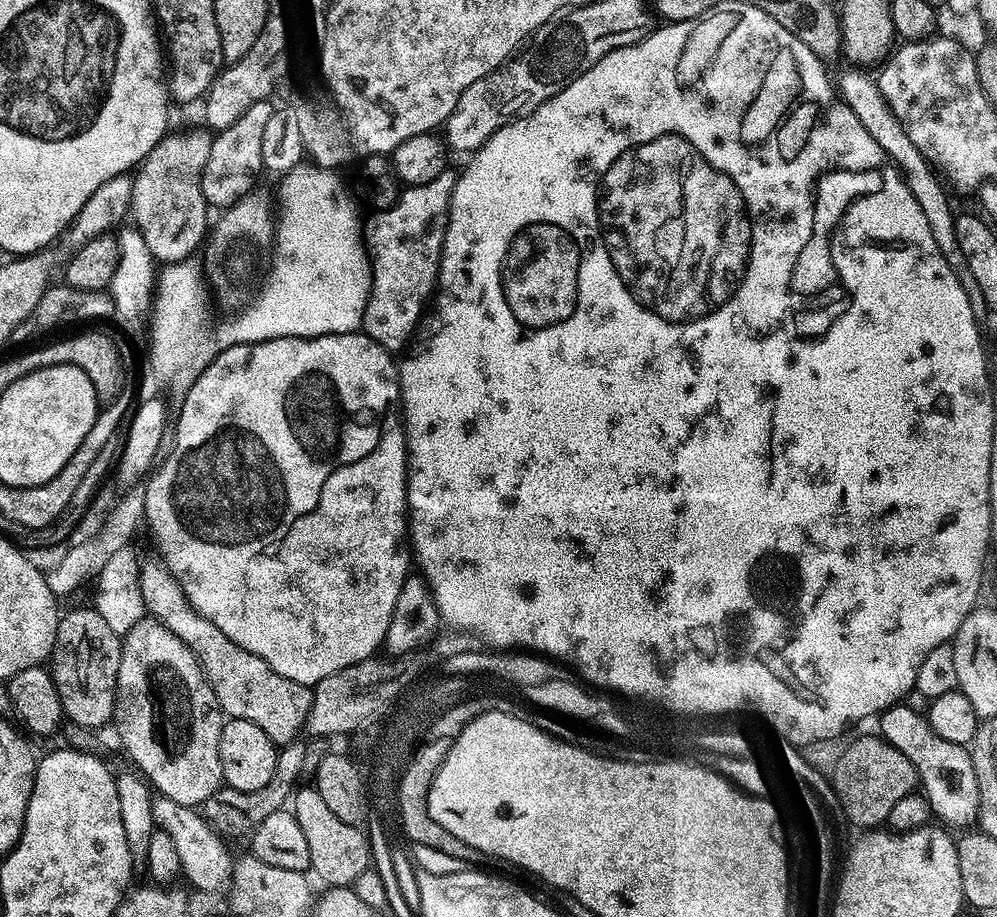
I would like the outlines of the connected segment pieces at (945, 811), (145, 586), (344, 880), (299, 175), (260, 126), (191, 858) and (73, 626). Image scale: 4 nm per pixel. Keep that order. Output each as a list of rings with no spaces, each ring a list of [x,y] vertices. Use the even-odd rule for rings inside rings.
[[[902,702],[885,708],[879,713],[879,720],[879,735],[884,737],[887,744],[894,746],[894,750],[910,758],[922,795],[931,808],[931,815],[945,825],[957,824],[960,830],[967,829],[967,824],[975,825],[980,813],[980,799],[971,751],[963,744],[938,738],[938,734],[932,732],[927,719],[921,713],[907,708]]]
[[[159,559],[144,560],[140,567],[140,588],[144,611],[151,619],[156,620],[170,634],[174,634],[196,656],[204,679],[212,688],[216,699],[216,707],[225,717],[233,720],[252,722],[261,728],[273,744],[282,746],[301,729],[303,721],[312,704],[313,689],[307,684],[290,682],[290,678],[282,678],[262,658],[250,654],[250,650],[242,650],[218,626],[208,621],[186,598],[180,584],[172,577],[172,571]]]
[[[311,787],[302,789],[300,793],[296,792],[294,799],[298,801],[298,810],[294,814],[302,814],[302,822],[304,822],[302,826],[306,826],[308,832],[322,834],[322,836],[316,836],[318,842],[326,840],[326,846],[318,846],[316,840],[312,842],[314,854],[324,854],[324,856],[314,856],[314,860],[308,860],[311,875],[313,877],[316,875],[328,888],[352,886],[370,864],[369,843],[366,841],[365,833],[363,831],[360,833],[356,824],[347,824],[333,815]],[[320,848],[324,848],[324,850],[320,850]],[[326,848],[330,852],[326,852]],[[326,854],[330,854],[330,856],[326,856]]]
[[[298,166],[294,168],[292,171],[288,172],[287,175],[283,177],[284,182],[280,186],[280,204],[278,200],[278,219],[276,222],[276,242],[272,249],[272,267],[269,268],[268,274],[266,277],[266,283],[263,288],[260,289],[255,300],[252,301],[251,304],[248,305],[247,308],[243,309],[239,313],[240,316],[236,321],[233,322],[232,325],[229,326],[228,329],[225,330],[224,336],[225,341],[228,344],[257,344],[258,342],[262,342],[263,340],[269,340],[270,338],[282,338],[283,336],[329,336],[330,334],[346,334],[347,332],[355,332],[357,329],[361,327],[364,323],[364,311],[366,310],[366,302],[368,301],[368,295],[370,294],[370,290],[372,289],[372,263],[368,261],[368,249],[364,247],[364,233],[362,231],[362,216],[359,216],[356,213],[356,204],[352,201],[352,196],[350,193],[344,189],[344,184],[342,181],[336,177],[337,173],[330,168],[322,168],[319,166],[307,166],[308,168],[304,168],[305,166]]]
[[[271,99],[259,100],[258,102],[254,102],[254,106],[250,106],[250,110],[246,110],[246,114],[242,114],[242,118],[238,118],[238,122],[234,122],[234,126],[230,126],[226,130],[222,130],[216,135],[213,135],[212,145],[210,146],[210,158],[206,158],[206,166],[204,167],[204,173],[202,174],[202,194],[205,196],[205,198],[207,198],[209,205],[215,206],[217,209],[223,210],[227,208],[228,205],[230,205],[230,198],[239,199],[241,196],[250,192],[249,188],[246,187],[246,176],[250,174],[250,170],[252,170],[252,166],[254,166],[254,168],[261,168],[261,169],[264,168],[264,163],[262,162],[262,133],[264,132],[265,127],[268,124],[268,121],[273,114],[274,104],[272,103],[273,101]],[[226,138],[232,138],[232,144],[236,144],[236,142],[238,142],[238,146],[236,146],[236,148],[238,148],[238,152],[236,152],[236,154],[226,154],[226,152],[228,152],[228,150],[226,150],[226,146],[224,146],[224,144],[228,144],[228,142],[226,142]],[[246,152],[250,152],[250,170],[240,170],[240,166],[242,166],[242,162],[246,162],[246,158],[242,158],[242,156],[248,156]]]
[[[164,797],[157,799],[152,808],[152,821],[157,829],[170,835],[179,856],[181,873],[201,895],[222,894],[231,891],[234,858],[226,850],[221,835],[212,828],[203,815],[193,808],[184,807]]]
[[[95,607],[76,608],[61,615],[50,657],[50,671],[69,721],[82,728],[100,728],[112,720],[121,643],[122,636],[110,630],[109,623]]]

